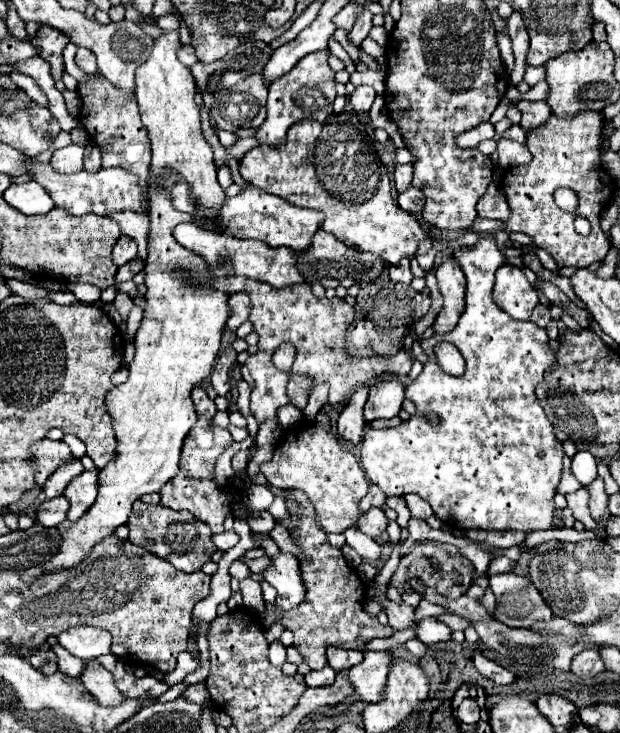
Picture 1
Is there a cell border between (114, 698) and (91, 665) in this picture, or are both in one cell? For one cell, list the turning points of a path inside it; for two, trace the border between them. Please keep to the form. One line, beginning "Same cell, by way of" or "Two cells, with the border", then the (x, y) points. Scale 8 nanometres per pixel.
Same cell, by way of (103, 681)

